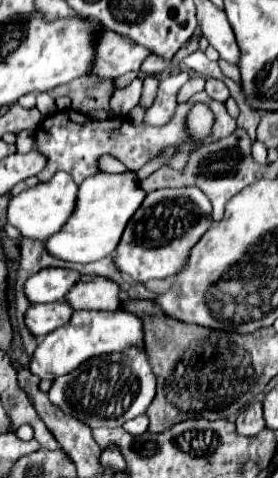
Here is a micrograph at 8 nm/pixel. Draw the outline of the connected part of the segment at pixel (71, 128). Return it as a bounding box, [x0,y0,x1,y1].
[35,92,237,184]

